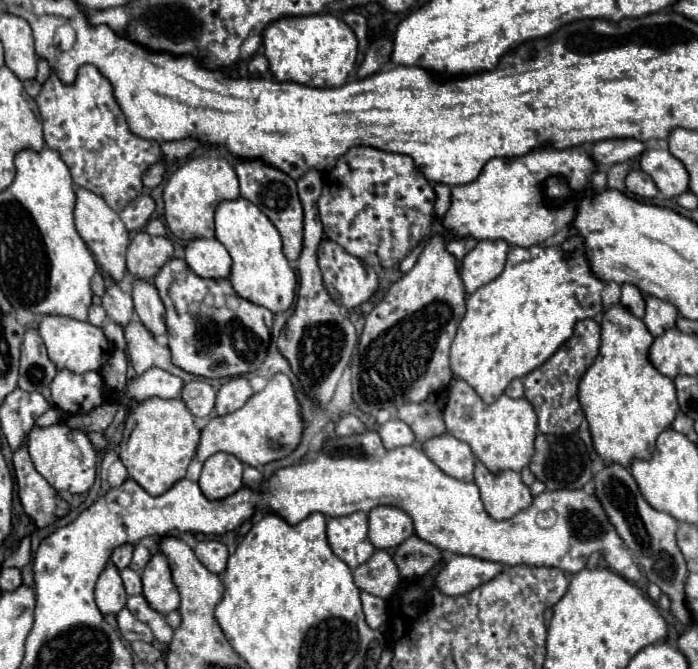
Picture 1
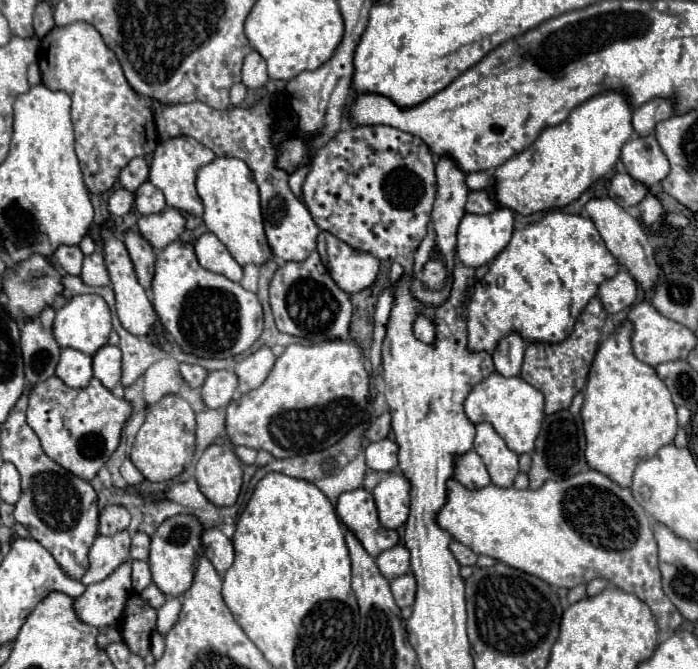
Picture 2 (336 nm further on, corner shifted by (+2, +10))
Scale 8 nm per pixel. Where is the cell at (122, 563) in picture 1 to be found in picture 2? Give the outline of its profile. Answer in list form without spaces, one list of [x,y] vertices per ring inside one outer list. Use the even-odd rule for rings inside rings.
[[[107,505],[99,513],[99,533],[101,535],[113,535],[129,527],[131,515],[121,505]]]

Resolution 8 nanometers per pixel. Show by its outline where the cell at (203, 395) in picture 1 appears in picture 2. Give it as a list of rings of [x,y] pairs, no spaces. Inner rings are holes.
[[[211,371],[201,387],[201,397],[207,407],[221,409],[231,403],[237,393],[237,375],[231,371]]]

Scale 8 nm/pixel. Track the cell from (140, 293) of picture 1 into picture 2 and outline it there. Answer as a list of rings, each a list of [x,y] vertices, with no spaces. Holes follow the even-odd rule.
[[[127,231],[123,239],[131,261],[135,265],[135,273],[139,277],[139,283],[149,289],[151,287],[151,277],[153,277],[153,265],[155,265],[155,251],[151,243],[137,231]]]

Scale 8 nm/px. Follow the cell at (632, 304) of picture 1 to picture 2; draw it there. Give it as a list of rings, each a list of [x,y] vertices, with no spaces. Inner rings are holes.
[[[621,269],[615,277],[607,279],[599,287],[599,299],[607,313],[625,311],[627,307],[633,305],[635,297],[637,297],[637,283],[625,269]]]

